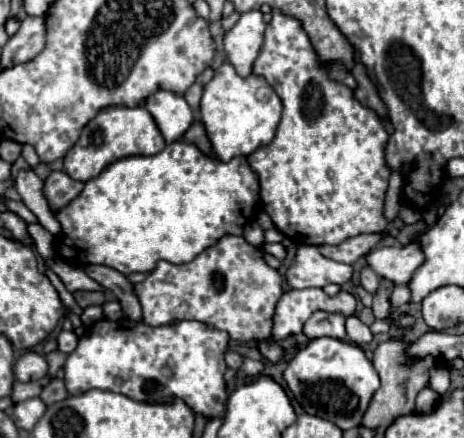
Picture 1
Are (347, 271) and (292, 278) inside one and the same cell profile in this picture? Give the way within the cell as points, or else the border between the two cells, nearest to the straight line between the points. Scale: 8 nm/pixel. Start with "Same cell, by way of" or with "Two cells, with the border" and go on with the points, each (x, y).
Same cell, by way of (340, 269), (294, 269)

